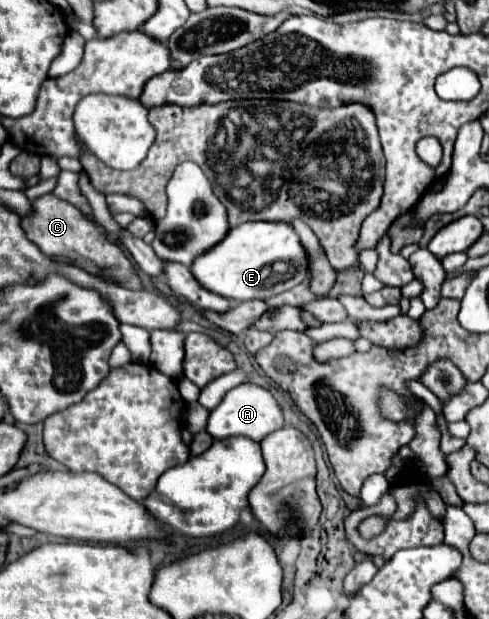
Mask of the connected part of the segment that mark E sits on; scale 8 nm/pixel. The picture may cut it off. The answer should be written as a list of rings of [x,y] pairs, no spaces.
[[[247,221],[233,227],[223,241],[213,245],[213,249],[195,257],[191,273],[203,289],[225,299],[233,299],[237,303],[269,299],[307,279],[307,255],[291,223]]]

